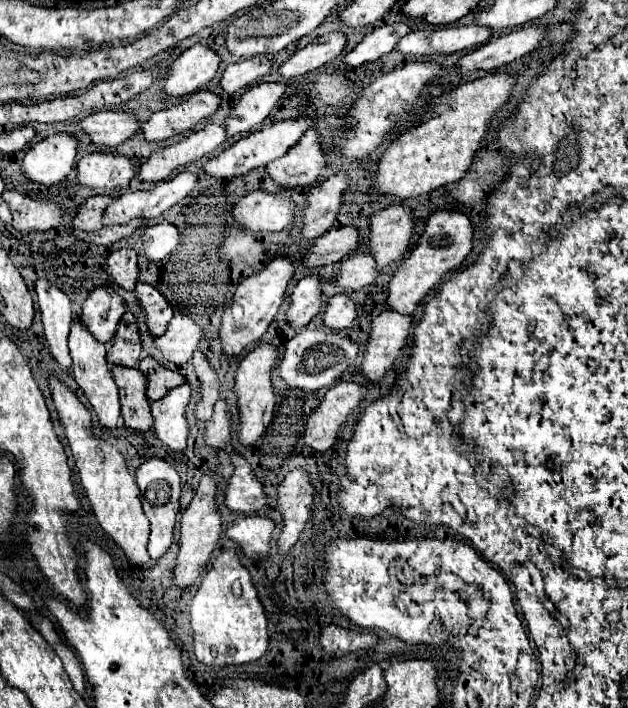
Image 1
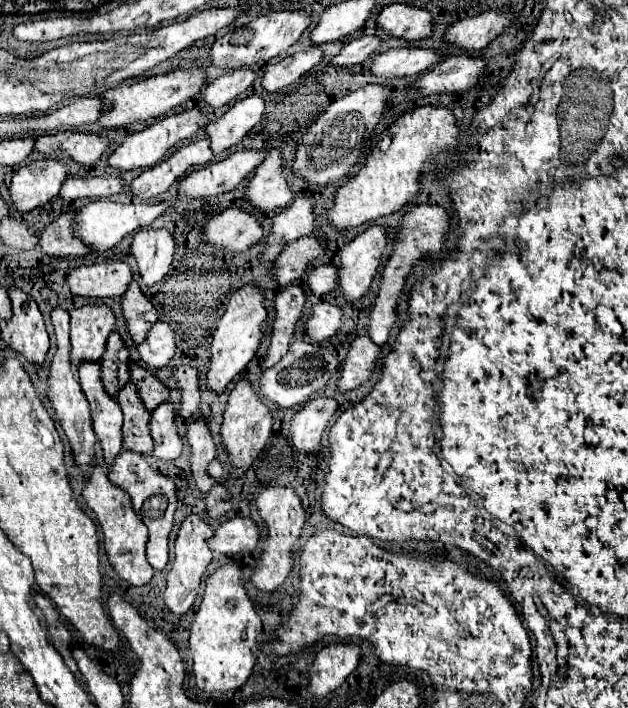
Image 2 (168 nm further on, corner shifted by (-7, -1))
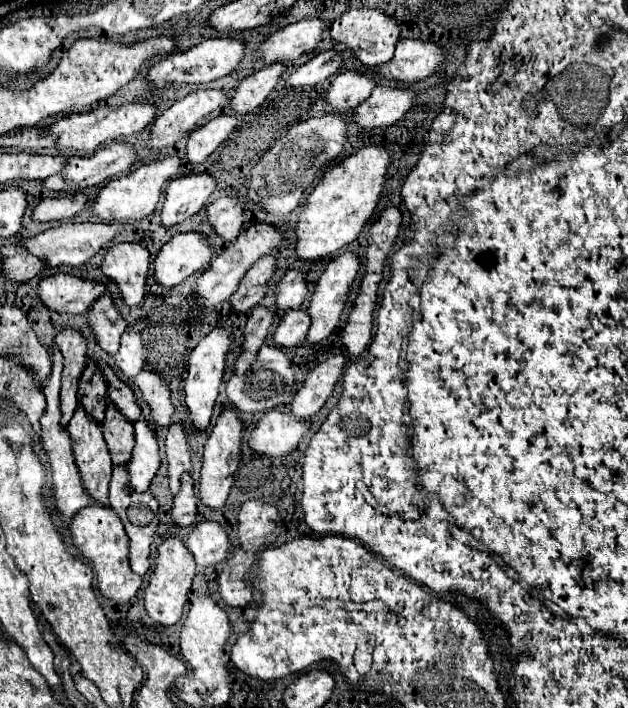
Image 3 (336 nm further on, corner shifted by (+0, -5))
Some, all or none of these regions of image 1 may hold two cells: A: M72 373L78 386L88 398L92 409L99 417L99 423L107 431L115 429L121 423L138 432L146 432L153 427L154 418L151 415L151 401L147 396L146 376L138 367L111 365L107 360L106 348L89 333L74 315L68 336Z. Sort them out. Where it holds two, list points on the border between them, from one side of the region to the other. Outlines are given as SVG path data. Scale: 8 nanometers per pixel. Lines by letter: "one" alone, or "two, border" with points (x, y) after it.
A: two, border (112, 365), (111, 371), (114, 383), (118, 389), (120, 420), (122, 422)

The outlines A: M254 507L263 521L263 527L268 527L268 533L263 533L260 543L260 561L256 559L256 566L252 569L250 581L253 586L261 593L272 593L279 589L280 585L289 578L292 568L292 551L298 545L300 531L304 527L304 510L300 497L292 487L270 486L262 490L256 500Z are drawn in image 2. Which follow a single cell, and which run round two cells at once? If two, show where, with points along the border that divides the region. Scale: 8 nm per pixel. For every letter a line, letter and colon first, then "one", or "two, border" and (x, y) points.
A: one

